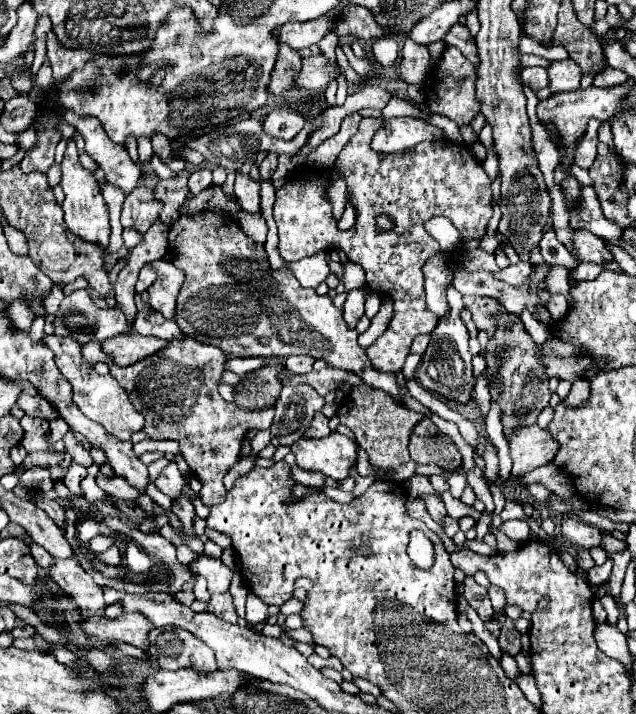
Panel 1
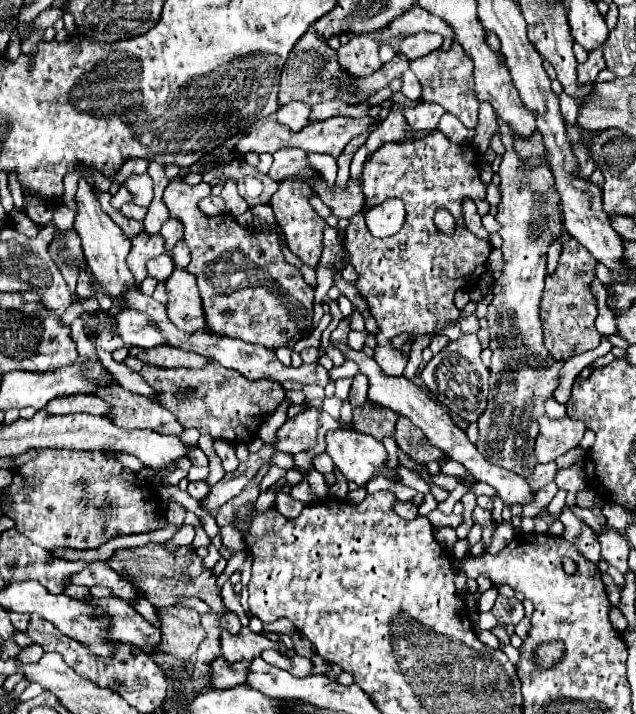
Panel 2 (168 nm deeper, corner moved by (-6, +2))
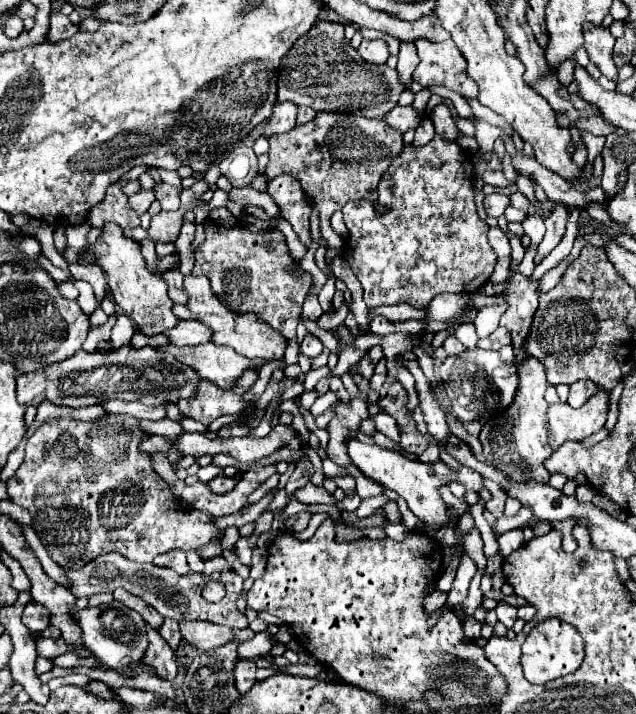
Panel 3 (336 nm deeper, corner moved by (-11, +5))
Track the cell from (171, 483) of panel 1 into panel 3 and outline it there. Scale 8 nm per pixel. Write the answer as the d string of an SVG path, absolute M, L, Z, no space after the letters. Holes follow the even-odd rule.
M217 477L217 479L211 479L207 485L211 487L213 493L223 495L223 493L229 493L235 487L235 483L237 483L235 477Z

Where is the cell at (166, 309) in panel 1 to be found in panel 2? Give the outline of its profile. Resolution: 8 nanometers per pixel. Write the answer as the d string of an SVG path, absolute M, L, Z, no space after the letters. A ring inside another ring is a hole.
M176 268L166 280L168 292L168 318L182 332L212 332L206 326L206 316L202 310L200 292L196 286L196 276Z

